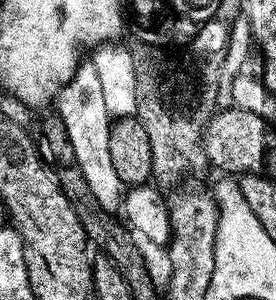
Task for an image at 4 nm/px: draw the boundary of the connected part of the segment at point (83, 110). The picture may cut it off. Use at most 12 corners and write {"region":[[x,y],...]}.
{"region":[[92,62],[60,92],[86,186],[119,213],[122,185],[110,159],[113,117]]}

